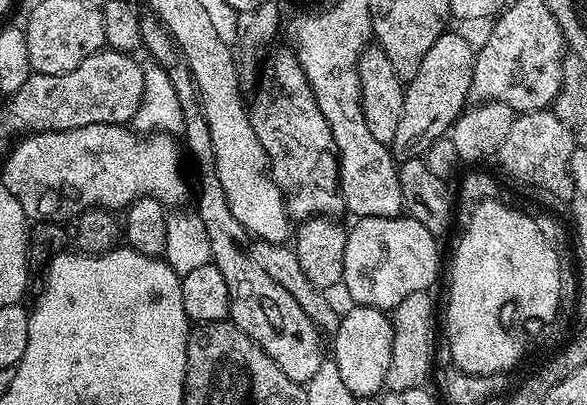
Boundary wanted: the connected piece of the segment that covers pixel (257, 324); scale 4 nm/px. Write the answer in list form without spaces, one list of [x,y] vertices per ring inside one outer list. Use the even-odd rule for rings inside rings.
[[[155,16],[141,17],[142,46],[155,65],[160,66],[170,76],[170,84],[174,84],[174,92],[178,92],[178,104],[182,104],[184,128],[182,142],[192,153],[196,161],[196,178],[200,181],[200,199],[194,206],[202,224],[206,228],[206,236],[210,236],[211,265],[222,272],[228,289],[228,312],[230,321],[250,336],[254,344],[258,344],[290,376],[290,380],[306,384],[314,376],[319,365],[326,359],[326,346],[320,343],[321,330],[310,320],[310,316],[299,307],[290,293],[281,284],[266,276],[261,265],[251,258],[246,247],[249,245],[249,235],[234,220],[234,212],[230,212],[230,204],[226,204],[226,192],[222,192],[222,184],[218,180],[216,161],[214,160],[214,140],[210,140],[210,124],[206,124],[204,110],[200,106],[200,99],[196,93],[196,81],[192,79],[190,68],[186,64],[180,46],[172,38],[172,33],[164,27],[163,22]]]

